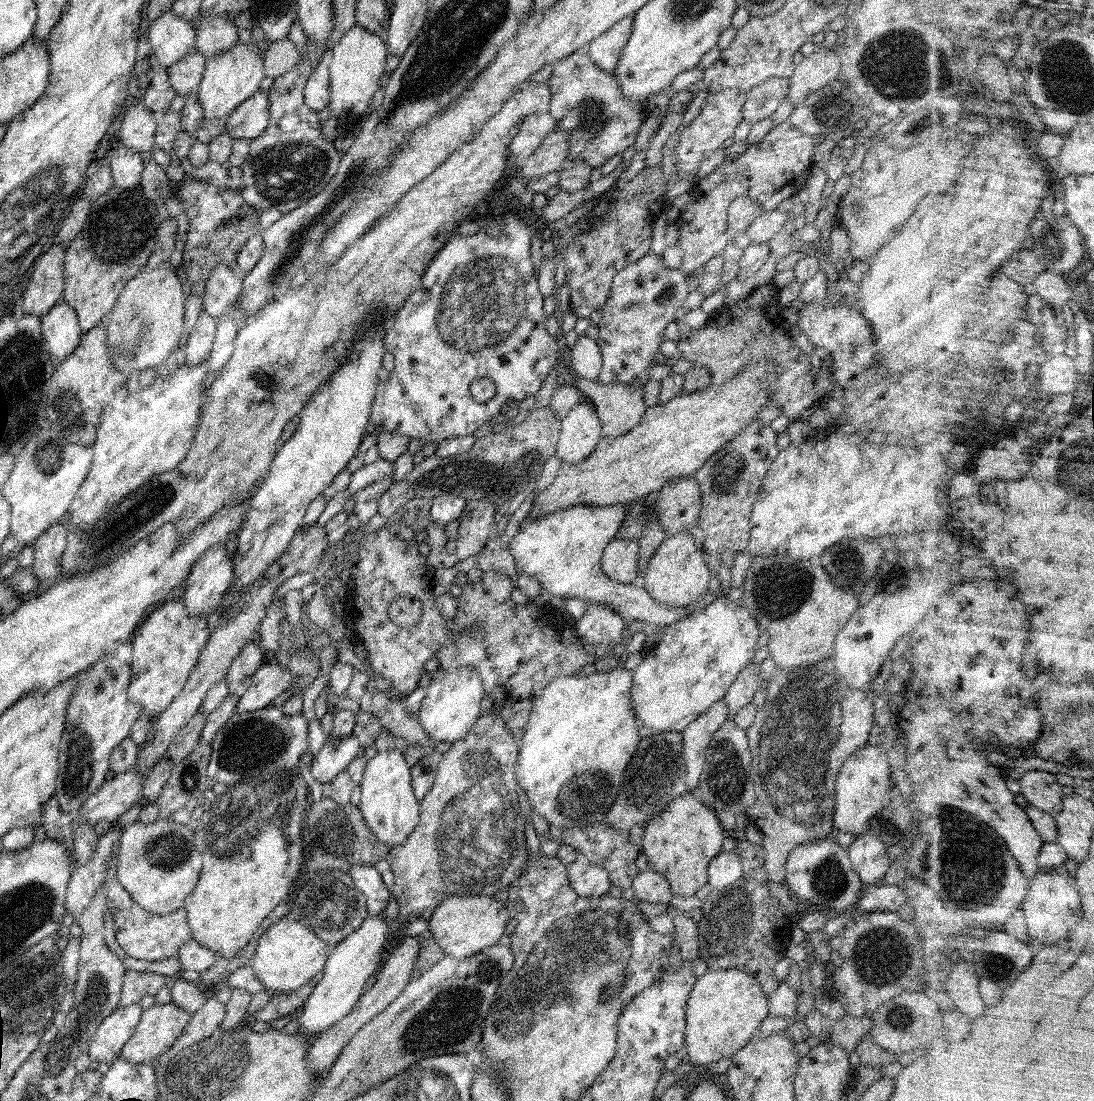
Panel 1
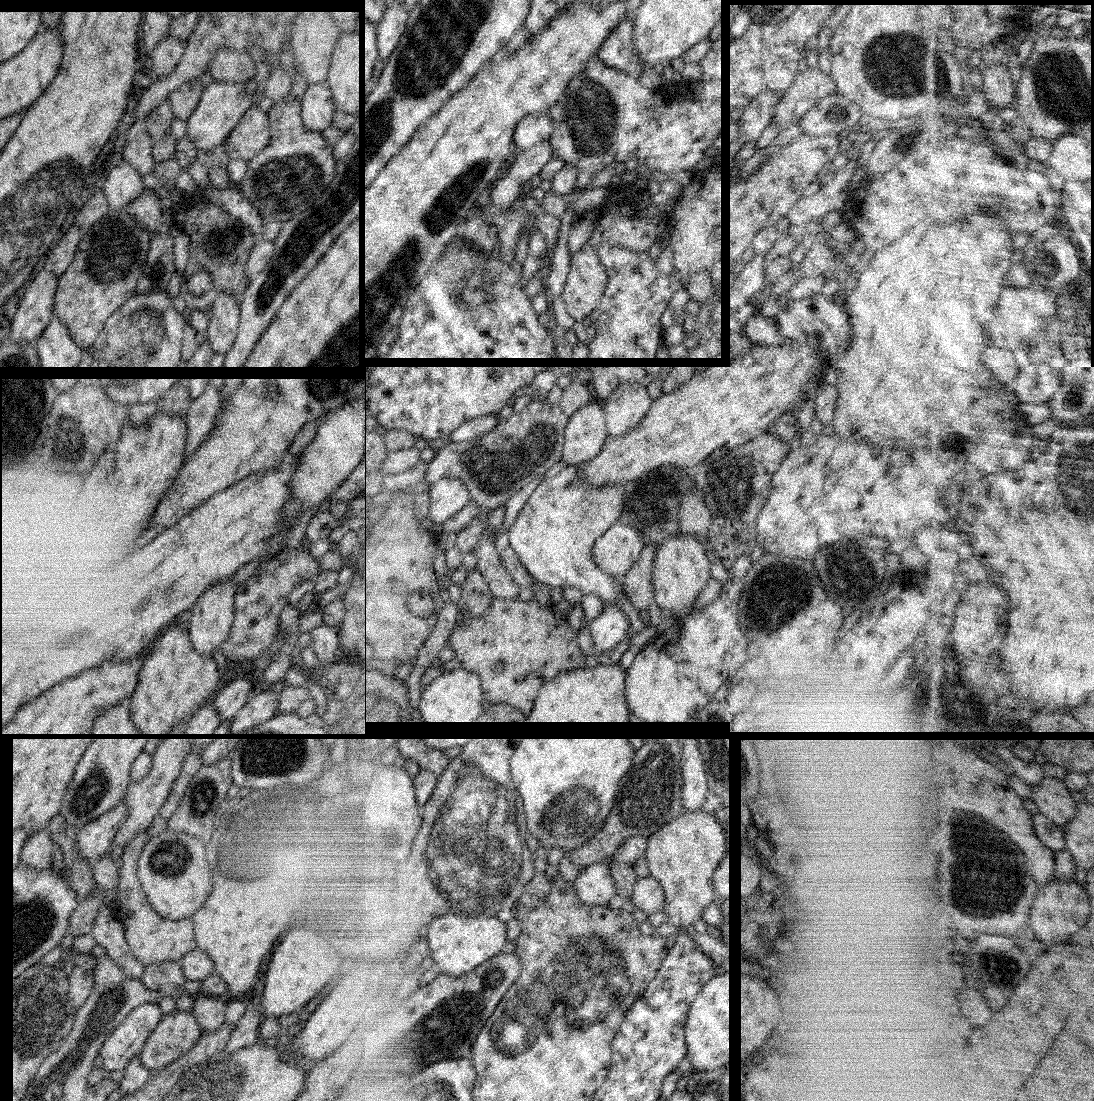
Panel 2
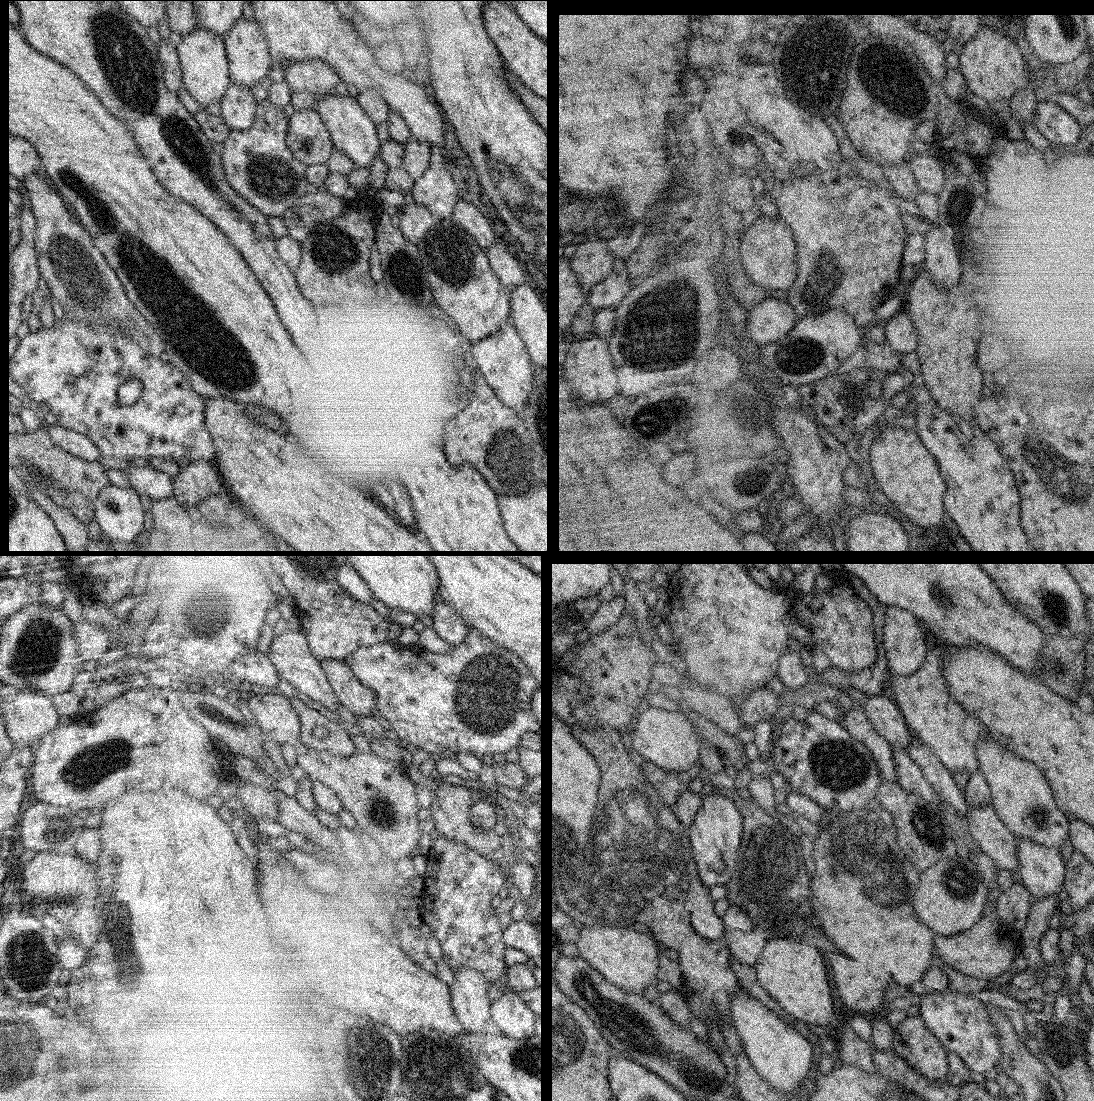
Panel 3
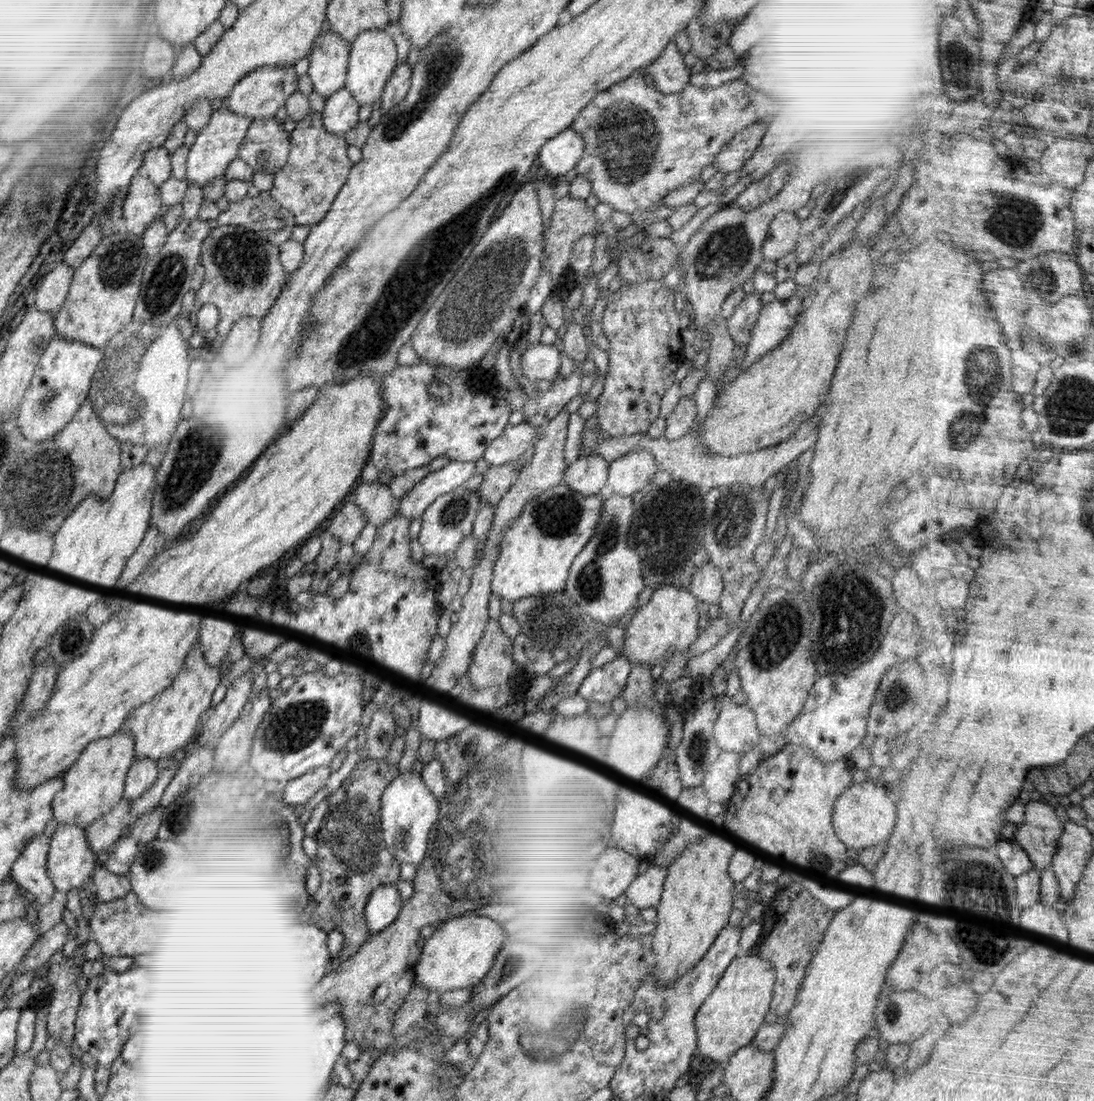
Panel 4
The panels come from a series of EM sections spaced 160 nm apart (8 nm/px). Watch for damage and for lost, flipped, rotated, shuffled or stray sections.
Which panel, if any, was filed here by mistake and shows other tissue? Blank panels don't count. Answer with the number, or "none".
none

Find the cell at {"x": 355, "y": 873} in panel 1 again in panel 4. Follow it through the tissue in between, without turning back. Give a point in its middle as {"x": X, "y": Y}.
{"x": 385, "y": 904}

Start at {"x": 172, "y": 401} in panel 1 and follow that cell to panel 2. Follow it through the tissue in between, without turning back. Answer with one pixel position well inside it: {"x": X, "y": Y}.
{"x": 118, "y": 500}

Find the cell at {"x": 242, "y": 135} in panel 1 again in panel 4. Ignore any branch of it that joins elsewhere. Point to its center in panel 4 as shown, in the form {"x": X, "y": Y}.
{"x": 266, "y": 148}

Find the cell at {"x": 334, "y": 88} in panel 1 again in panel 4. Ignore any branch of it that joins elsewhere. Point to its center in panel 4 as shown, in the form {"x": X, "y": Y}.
{"x": 373, "y": 56}

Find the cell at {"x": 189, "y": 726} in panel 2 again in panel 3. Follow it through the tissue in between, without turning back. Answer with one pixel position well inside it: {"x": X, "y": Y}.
{"x": 935, "y": 774}

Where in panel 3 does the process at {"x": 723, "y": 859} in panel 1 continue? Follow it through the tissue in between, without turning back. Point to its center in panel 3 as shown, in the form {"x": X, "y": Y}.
{"x": 901, "y": 334}

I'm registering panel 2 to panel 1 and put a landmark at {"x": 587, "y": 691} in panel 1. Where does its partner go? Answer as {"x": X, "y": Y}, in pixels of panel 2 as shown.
{"x": 588, "y": 679}

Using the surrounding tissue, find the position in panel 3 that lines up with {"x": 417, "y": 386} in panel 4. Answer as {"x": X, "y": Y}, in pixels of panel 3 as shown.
{"x": 149, "y": 383}

